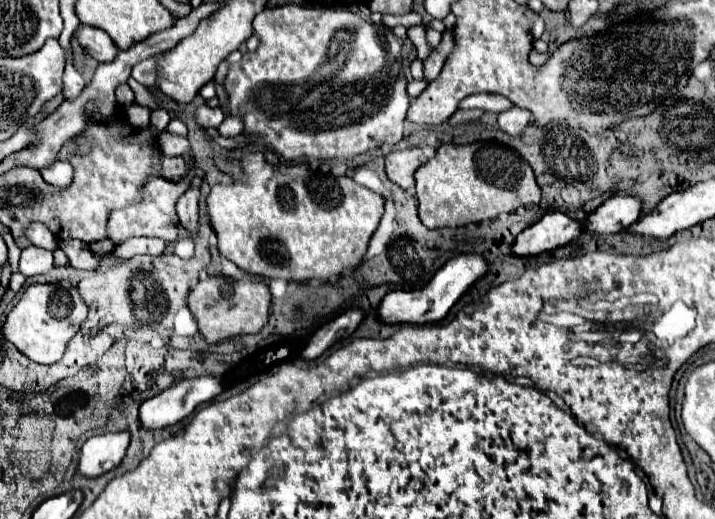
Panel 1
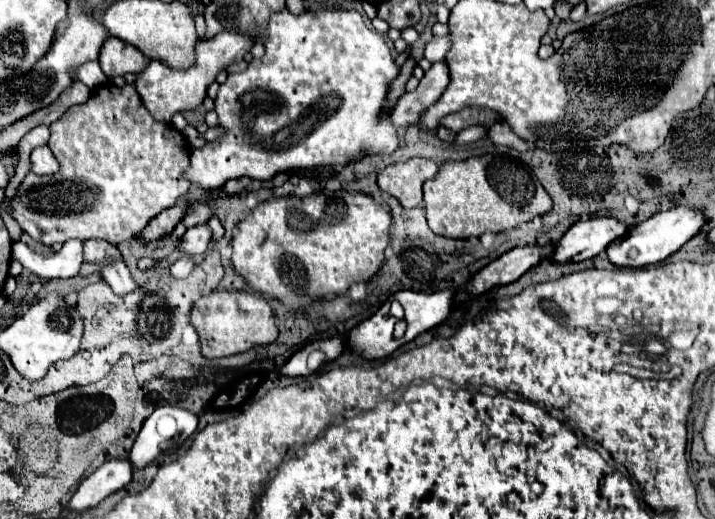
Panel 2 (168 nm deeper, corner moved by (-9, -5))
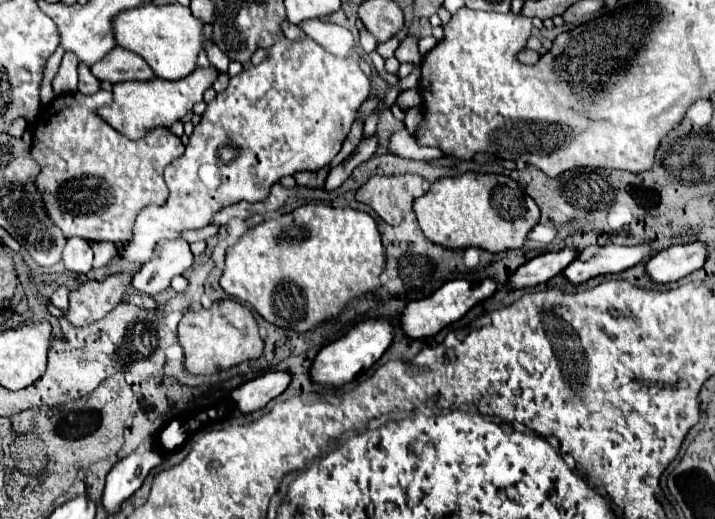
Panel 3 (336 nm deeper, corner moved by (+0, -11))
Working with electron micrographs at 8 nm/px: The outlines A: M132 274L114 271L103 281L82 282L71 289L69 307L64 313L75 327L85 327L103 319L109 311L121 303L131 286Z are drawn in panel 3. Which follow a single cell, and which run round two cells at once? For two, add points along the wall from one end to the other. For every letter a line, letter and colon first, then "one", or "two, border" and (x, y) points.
A: one

